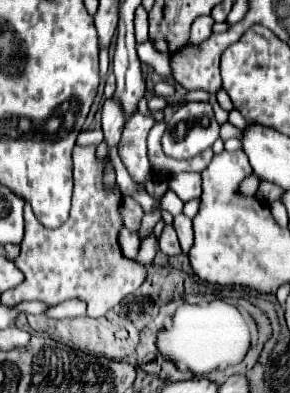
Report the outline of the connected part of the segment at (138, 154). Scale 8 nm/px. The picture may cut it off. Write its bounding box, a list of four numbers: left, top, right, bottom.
[118,111,155,183]

